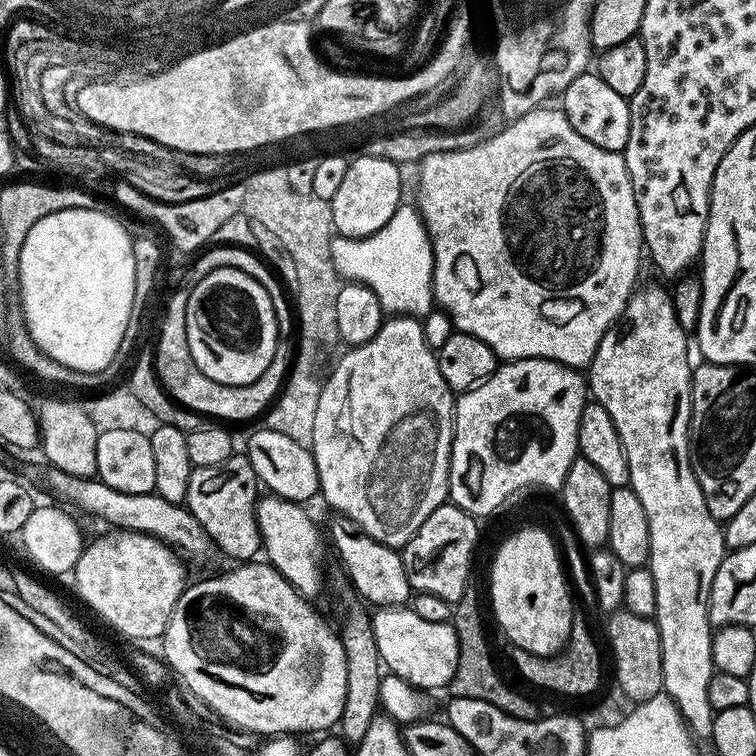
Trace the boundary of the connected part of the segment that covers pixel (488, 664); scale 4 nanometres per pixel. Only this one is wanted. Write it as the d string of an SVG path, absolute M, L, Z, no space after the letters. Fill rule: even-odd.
M464 592L454 606L450 623L458 634L458 666L454 670L454 678L448 683L447 691L458 698L479 698L481 702L490 702L490 706L498 706L498 710L514 718L526 720L535 717L537 712L531 698L511 688L496 669L496 660L492 657L492 648L484 633L484 616L480 613L480 604L474 592Z

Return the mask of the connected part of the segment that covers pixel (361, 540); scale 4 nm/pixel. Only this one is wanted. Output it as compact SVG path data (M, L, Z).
M332 514L329 517L328 532L326 528L327 539L330 541L331 547L333 544L340 551L340 560L344 563L344 568L348 571L349 578L352 579L353 585L351 584L351 587L354 589L357 597L369 605L382 608L395 608L407 605L410 597L413 595L413 591L410 582L406 578L403 555L397 549L388 548L382 542L370 538L370 534L366 534L366 530L362 530L358 526L358 522L354 522L350 518L339 514Z

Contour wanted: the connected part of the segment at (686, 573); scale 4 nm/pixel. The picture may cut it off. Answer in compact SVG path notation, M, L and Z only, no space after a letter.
M648 284L637 287L628 300L628 305L624 315L612 325L598 350L594 354L592 363L586 372L586 383L590 389L590 396L595 403L600 404L610 418L614 418L614 426L618 430L618 438L624 447L626 462L628 463L628 483L638 494L638 499L642 501L642 510L646 510L646 522L650 522L650 554L646 567L654 574L654 591L658 593L658 606L654 617L658 626L658 634L662 638L662 678L664 679L663 691L668 693L673 704L680 712L680 717L684 719L684 724L693 737L711 737L716 731L714 718L716 713L710 706L710 682L714 665L712 663L712 637L714 629L708 617L708 603L710 602L710 590L714 586L714 574L718 574L718 566L723 562L726 555L726 545L724 543L724 530L721 521L715 520L706 506L706 498L702 498L702 486L698 486L698 478L692 469L692 455L688 453L688 427L692 425L692 369L693 365L688 364L688 344L690 348L690 336L684 333L684 328L680 325L680 320L676 317L676 308L672 305L672 300L668 297L668 292L664 288L659 288L656 284Z

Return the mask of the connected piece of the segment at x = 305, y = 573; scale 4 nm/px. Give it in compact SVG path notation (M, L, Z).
M264 494L256 501L256 521L260 531L262 552L266 557L267 563L276 567L282 574L282 578L289 580L303 596L316 598L316 595L324 588L324 544L326 548L326 540L322 535L321 529L320 532L316 529L316 524L312 521L311 514L304 508L307 507L295 500Z

